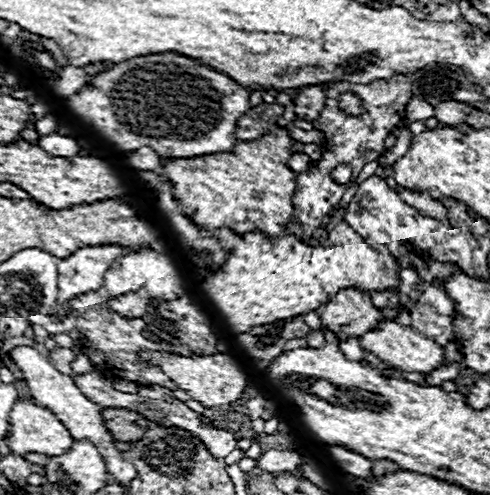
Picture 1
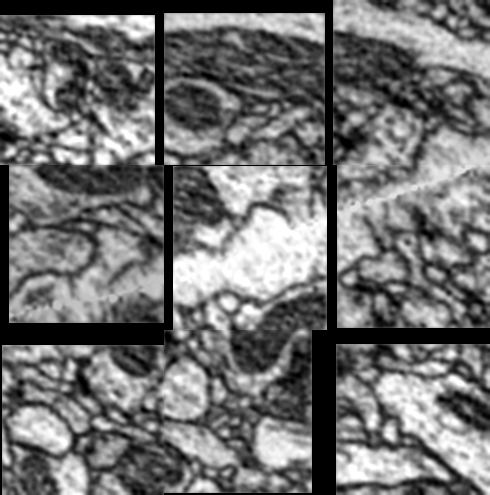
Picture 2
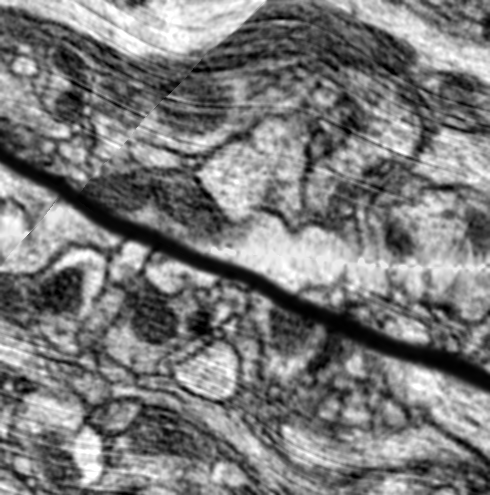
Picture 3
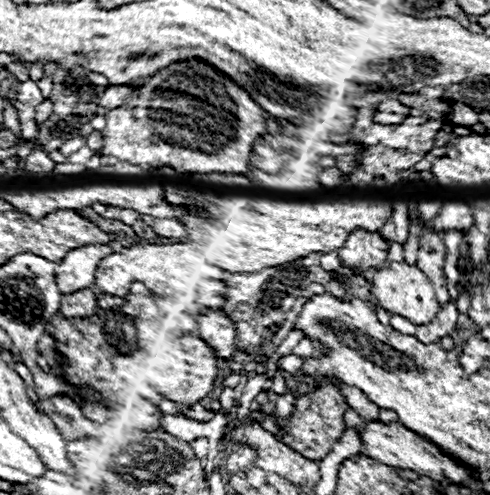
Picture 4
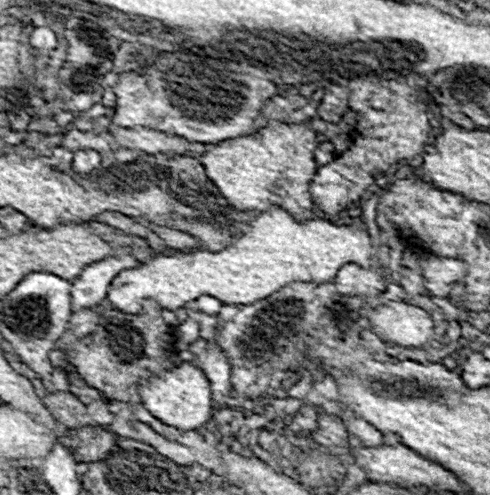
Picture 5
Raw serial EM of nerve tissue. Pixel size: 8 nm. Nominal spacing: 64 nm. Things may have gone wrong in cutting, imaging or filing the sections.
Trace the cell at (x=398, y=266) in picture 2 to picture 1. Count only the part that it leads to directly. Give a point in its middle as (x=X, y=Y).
(x=349, y=314)

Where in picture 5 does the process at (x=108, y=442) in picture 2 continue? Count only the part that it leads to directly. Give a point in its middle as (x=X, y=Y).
(x=90, y=445)

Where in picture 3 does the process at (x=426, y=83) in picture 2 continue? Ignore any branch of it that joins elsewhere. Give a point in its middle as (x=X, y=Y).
(x=433, y=84)

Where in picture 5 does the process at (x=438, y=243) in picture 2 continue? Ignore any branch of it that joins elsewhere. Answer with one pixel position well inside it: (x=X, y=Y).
(x=441, y=274)

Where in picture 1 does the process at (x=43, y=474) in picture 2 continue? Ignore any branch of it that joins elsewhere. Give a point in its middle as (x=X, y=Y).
(x=79, y=475)

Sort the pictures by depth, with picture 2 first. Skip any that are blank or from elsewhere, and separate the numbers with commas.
2, 3, 5, 4, 1

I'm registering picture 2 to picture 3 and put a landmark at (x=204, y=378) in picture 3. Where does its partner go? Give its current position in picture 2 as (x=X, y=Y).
(x=173, y=398)

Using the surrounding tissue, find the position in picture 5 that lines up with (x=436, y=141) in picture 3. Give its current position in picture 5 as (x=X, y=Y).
(x=442, y=141)

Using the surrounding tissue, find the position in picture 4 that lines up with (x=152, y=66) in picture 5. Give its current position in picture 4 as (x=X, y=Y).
(x=138, y=97)

